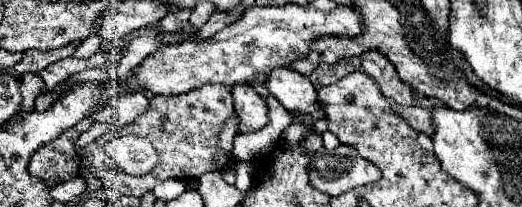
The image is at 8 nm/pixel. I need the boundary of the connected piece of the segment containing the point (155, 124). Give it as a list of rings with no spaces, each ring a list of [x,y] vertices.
[[[198,87],[194,91],[182,95],[156,95],[150,103],[150,109],[140,115],[134,123],[122,129],[124,135],[138,135],[152,143],[158,153],[156,165],[156,183],[166,179],[198,179],[208,171],[222,171],[224,167],[232,165],[230,157],[220,157],[216,163],[218,151],[218,133],[224,121],[234,113],[232,89],[234,87]]]

